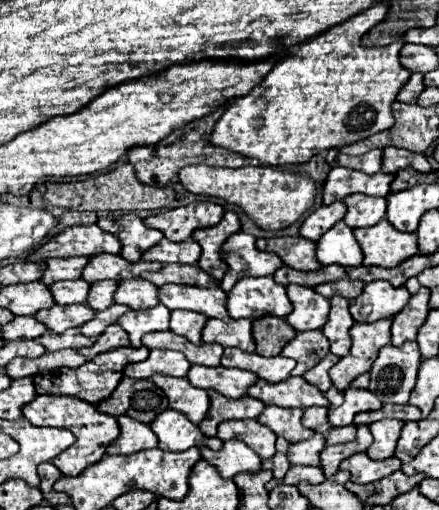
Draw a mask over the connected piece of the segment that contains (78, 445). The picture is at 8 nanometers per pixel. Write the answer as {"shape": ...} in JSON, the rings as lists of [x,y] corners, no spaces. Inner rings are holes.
{"shape":[[[36,396],[30,404],[24,406],[22,414],[34,424],[34,426],[56,426],[56,428],[68,428],[74,436],[76,442],[64,450],[62,454],[58,454],[52,462],[60,468],[62,474],[68,476],[78,476],[86,466],[98,462],[104,454],[110,442],[114,442],[120,436],[120,428],[118,428],[118,420],[114,416],[102,414],[98,412],[92,404],[82,402],[80,398],[72,398],[72,396]]]}

